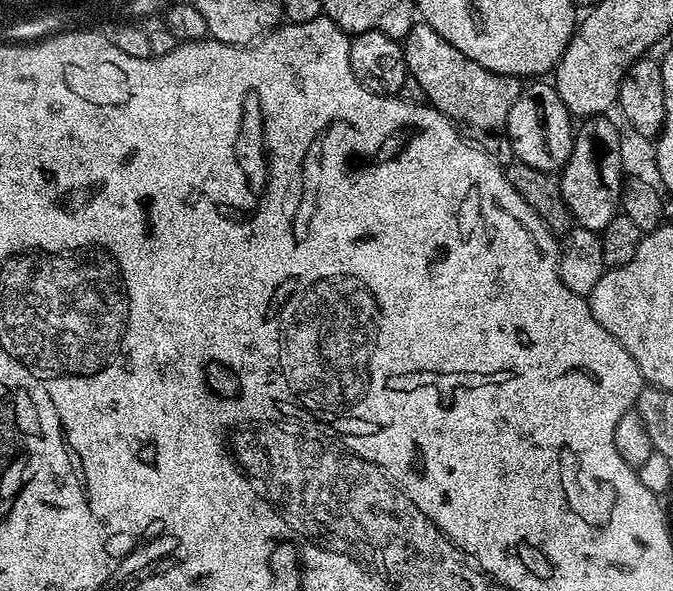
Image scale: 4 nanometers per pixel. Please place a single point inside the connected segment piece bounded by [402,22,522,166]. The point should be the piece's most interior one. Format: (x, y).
(466, 93)

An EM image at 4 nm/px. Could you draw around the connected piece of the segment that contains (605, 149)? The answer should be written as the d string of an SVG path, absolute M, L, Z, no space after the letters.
M607 115L593 116L579 125L572 142L572 153L559 173L560 193L579 227L601 233L621 211L620 194L626 173L619 154L621 129L608 121Z

